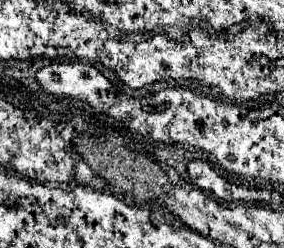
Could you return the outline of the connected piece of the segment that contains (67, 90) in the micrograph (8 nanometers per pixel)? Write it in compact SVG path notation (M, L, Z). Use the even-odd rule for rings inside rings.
M50 63L46 67L42 67L38 73L36 73L36 79L38 83L42 85L42 89L46 89L48 93L56 95L56 97L76 97L76 99L82 99L82 101L88 101L84 99L84 95L88 97L88 93L96 93L96 89L108 89L112 83L92 65L86 65L86 63Z

